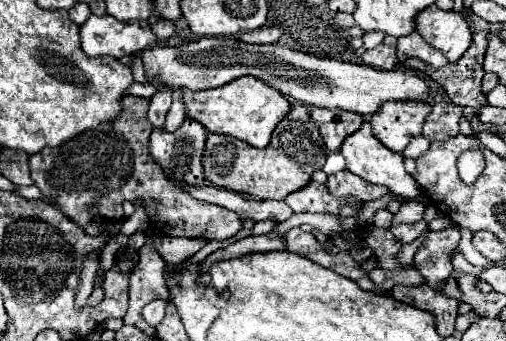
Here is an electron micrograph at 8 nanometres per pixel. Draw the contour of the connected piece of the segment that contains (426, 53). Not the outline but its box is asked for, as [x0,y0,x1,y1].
[397,32,449,66]

